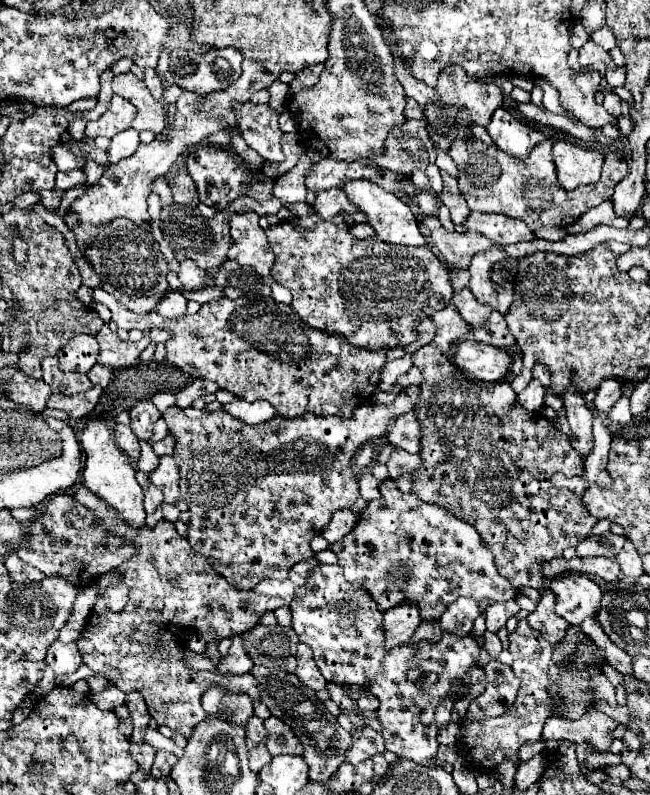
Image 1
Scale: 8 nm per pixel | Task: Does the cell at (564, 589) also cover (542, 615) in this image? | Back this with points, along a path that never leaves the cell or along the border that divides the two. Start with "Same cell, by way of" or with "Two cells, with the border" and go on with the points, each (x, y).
Two cells, with the border (548, 587), (554, 592), (554, 597), (556, 597), (556, 603), (554, 603), (555, 612), (561, 618), (565, 618), (570, 625)

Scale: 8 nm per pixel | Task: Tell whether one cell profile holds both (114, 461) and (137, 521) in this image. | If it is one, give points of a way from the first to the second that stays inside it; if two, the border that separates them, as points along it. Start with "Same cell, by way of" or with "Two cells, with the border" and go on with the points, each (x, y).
Same cell, by way of (123, 491)

